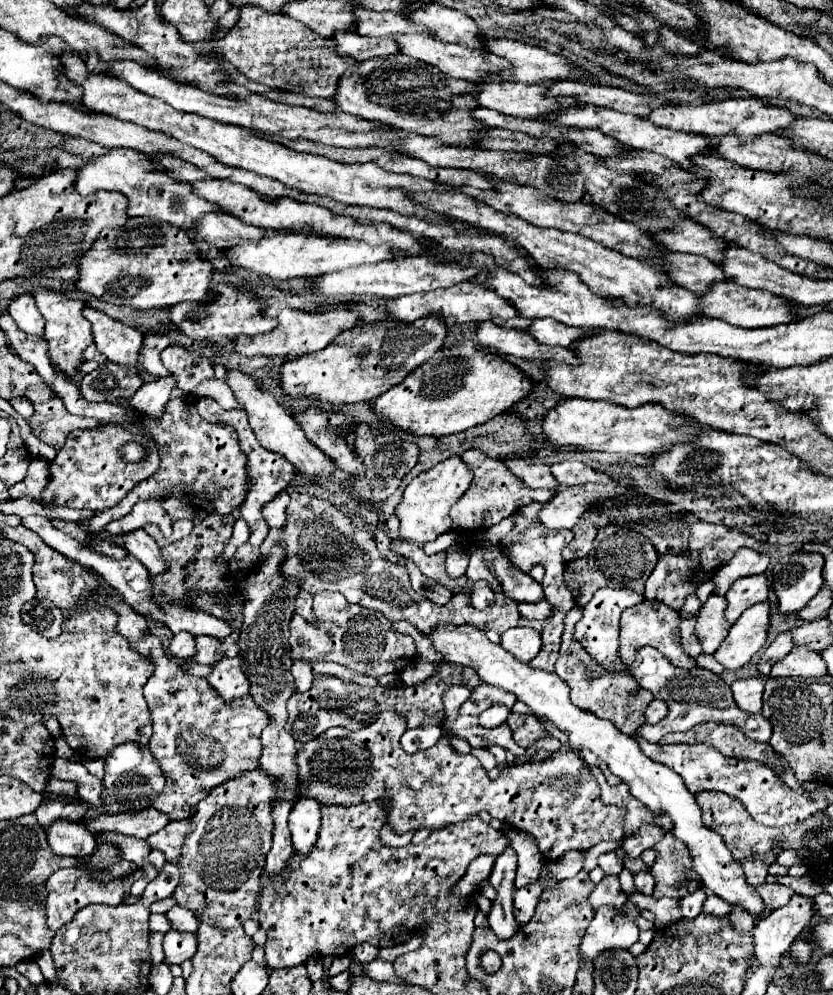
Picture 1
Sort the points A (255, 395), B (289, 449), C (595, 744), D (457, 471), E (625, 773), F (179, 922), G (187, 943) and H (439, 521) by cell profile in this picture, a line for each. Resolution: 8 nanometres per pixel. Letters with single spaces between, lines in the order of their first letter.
A B
C E
D H
F
G

